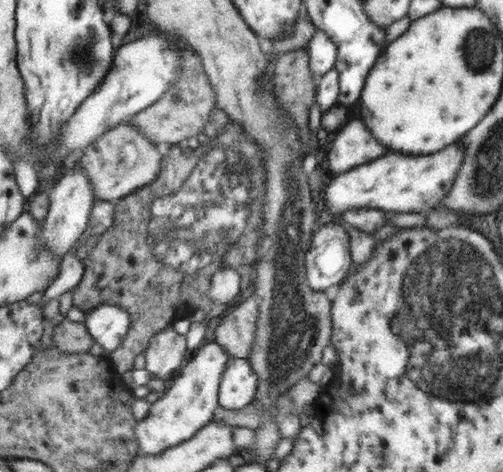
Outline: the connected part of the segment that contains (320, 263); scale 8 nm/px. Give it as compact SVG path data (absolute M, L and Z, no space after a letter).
M324 224L306 253L308 284L316 291L338 286L352 266L350 234L342 224Z

